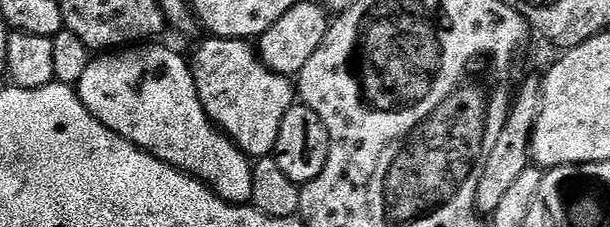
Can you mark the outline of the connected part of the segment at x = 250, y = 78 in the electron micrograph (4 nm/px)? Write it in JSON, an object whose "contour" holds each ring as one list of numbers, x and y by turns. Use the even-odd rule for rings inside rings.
{"contour":[[213,36,207,39,192,58,194,83,206,115,251,159,273,155,280,124,296,104,295,83,287,75,269,70,249,41]]}

